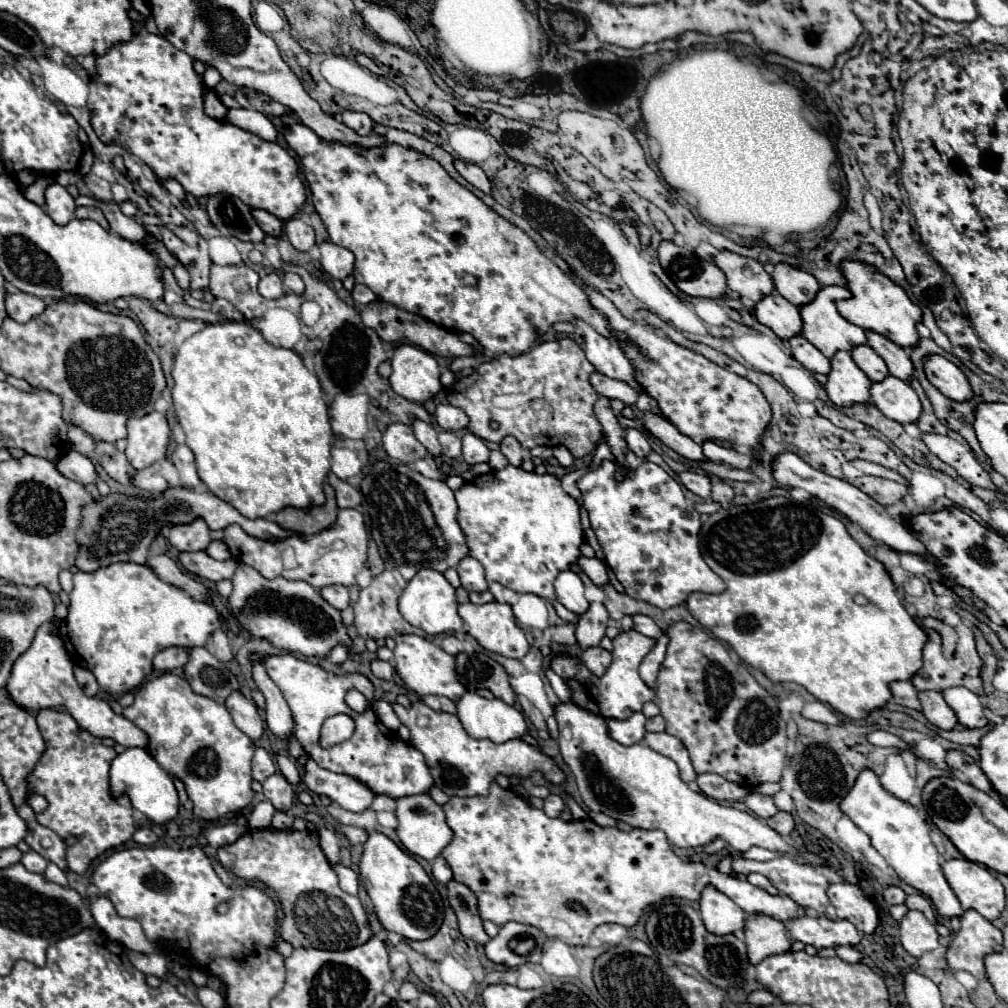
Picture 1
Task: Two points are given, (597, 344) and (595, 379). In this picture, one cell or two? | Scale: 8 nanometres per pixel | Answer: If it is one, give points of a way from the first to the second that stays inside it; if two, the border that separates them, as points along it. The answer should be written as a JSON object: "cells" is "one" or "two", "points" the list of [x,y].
{"cells":"two","points":[[595,371],[608,376],[608,378],[627,382],[632,388],[638,390],[639,393]]}

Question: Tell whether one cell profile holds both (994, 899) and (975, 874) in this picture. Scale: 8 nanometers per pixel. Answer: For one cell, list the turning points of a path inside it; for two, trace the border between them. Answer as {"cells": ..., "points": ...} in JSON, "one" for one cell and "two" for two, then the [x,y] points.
{"cells":"one","points":[[980,891]]}

